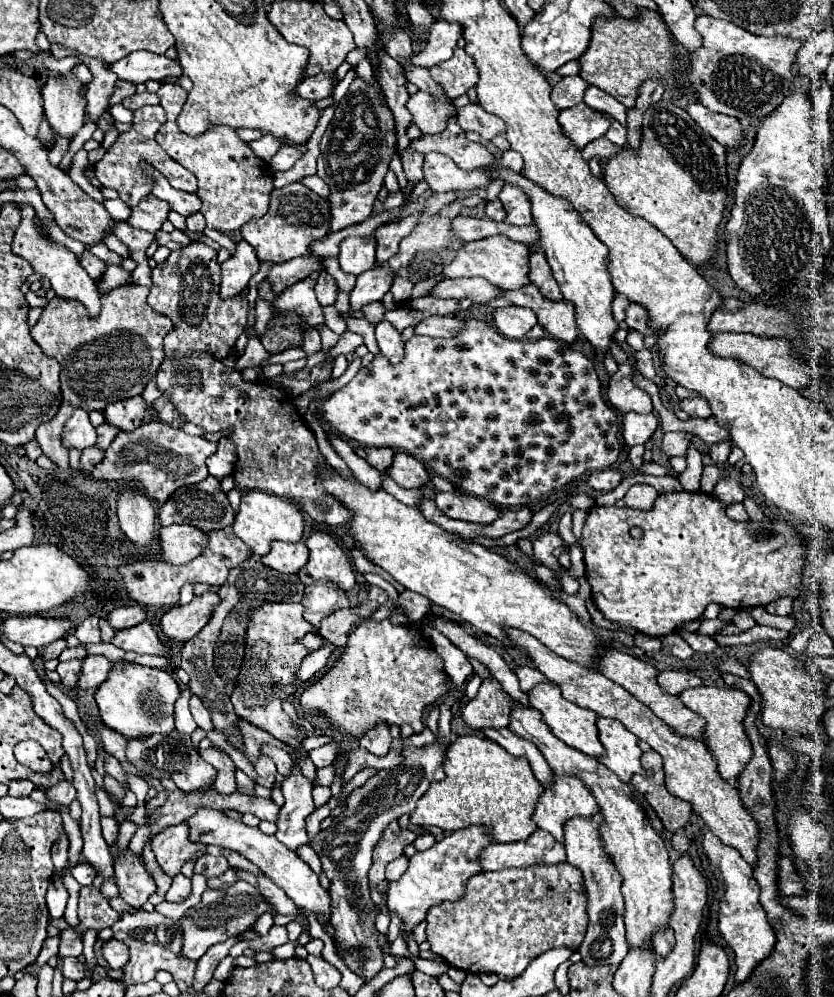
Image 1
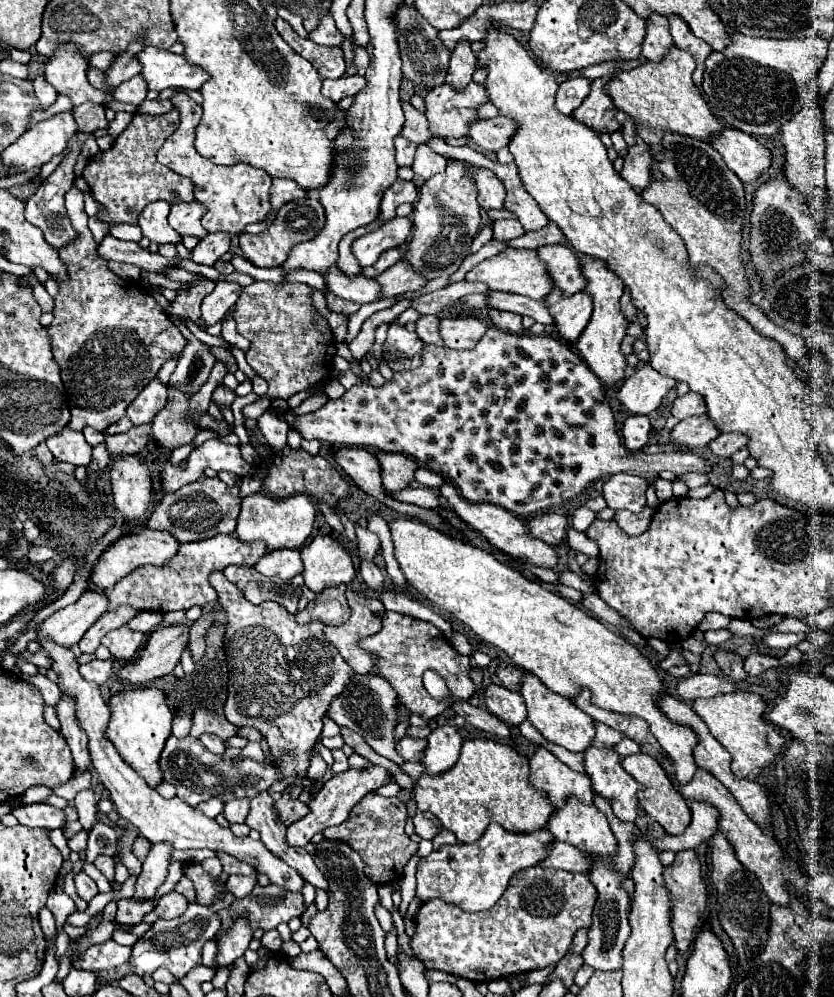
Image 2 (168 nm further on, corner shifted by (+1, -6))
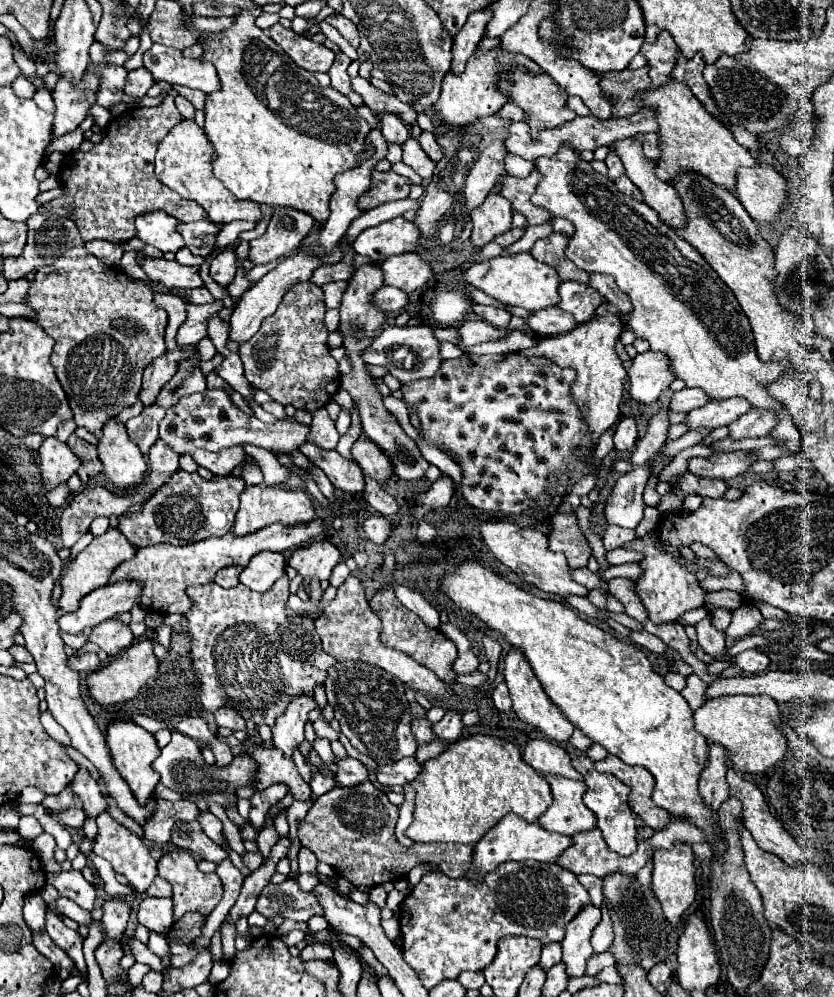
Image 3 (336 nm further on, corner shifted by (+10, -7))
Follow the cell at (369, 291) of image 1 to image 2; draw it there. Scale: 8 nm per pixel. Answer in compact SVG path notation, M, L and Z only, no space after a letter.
M400 259L396 265L386 269L384 273L380 273L376 277L376 281L380 285L380 299L388 299L388 297L416 291L426 283L426 279L416 275L412 271L412 267L408 267L408 263L404 263L404 259Z

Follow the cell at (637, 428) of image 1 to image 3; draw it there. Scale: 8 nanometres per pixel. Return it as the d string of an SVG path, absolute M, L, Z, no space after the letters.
M623 418L615 430L615 448L621 452L631 452L637 444L637 424L633 418Z

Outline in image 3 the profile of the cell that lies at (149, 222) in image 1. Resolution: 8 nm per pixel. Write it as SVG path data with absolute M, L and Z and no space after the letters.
M151 212L135 220L137 238L145 244L159 248L161 252L179 252L183 248L183 238L177 232L177 220L165 212Z

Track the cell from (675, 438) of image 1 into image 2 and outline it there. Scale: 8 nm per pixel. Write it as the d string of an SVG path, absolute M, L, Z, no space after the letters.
M708 415L680 421L670 433L672 443L676 443L676 445L680 445L684 449L706 447L718 435L720 435L720 431L716 431L716 427L712 427L712 421L708 419Z

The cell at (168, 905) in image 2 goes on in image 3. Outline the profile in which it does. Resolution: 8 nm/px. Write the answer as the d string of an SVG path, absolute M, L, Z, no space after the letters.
M145 896L139 904L139 924L145 928L157 932L157 934L167 934L171 924L173 924L173 914L171 914L171 900L169 898L149 898Z

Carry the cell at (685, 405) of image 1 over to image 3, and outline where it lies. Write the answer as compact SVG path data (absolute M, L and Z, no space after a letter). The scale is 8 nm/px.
M683 388L675 392L671 400L671 412L689 412L693 408L701 408L709 402L709 396L701 388Z

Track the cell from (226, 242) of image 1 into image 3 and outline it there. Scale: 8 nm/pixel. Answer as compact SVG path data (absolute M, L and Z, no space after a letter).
M329 282L329 284L323 286L325 300L327 300L329 308L339 308L341 306L343 290L347 290L347 282Z

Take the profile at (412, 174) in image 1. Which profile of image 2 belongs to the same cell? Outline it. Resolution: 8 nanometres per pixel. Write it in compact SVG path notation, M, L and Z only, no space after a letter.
M400 135L394 139L394 143L396 143L396 163L398 163L398 167L410 167L412 159L414 159L416 143L412 143L412 141L408 141Z

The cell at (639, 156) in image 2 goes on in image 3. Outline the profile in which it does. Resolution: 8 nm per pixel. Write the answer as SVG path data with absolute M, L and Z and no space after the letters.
M621 176L621 178L615 182L615 186L617 186L617 190L619 190L621 194L625 194L625 196L629 196L629 198L635 198L635 200L641 200L641 198L643 198L641 192L629 182L627 176Z

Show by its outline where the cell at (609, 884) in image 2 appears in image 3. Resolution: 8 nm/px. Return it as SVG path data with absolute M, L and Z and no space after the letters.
M551 774L545 778L553 792L553 804L545 810L545 814L541 814L539 824L551 832L569 836L595 828L595 816L591 816L591 810L581 800L587 792L587 784L583 780L569 780Z

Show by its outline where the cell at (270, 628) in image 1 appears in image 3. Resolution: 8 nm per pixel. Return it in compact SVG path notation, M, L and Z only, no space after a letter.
M287 576L279 578L267 592L253 592L243 584L225 590L215 582L185 590L191 598L191 608L185 614L191 634L189 658L207 712L231 706L253 722L273 726L295 692L313 692L317 684L325 682L327 668L335 664L335 658L319 648L311 616L285 612Z

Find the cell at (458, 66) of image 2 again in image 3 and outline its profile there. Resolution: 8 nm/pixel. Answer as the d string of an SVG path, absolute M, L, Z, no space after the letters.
M489 6L475 10L467 18L461 32L455 36L455 40L453 40L453 64L451 64L453 74L461 74L465 70L465 62L475 52L479 42L483 40L483 36L485 36L483 32L485 32L489 20L491 20L491 8Z

